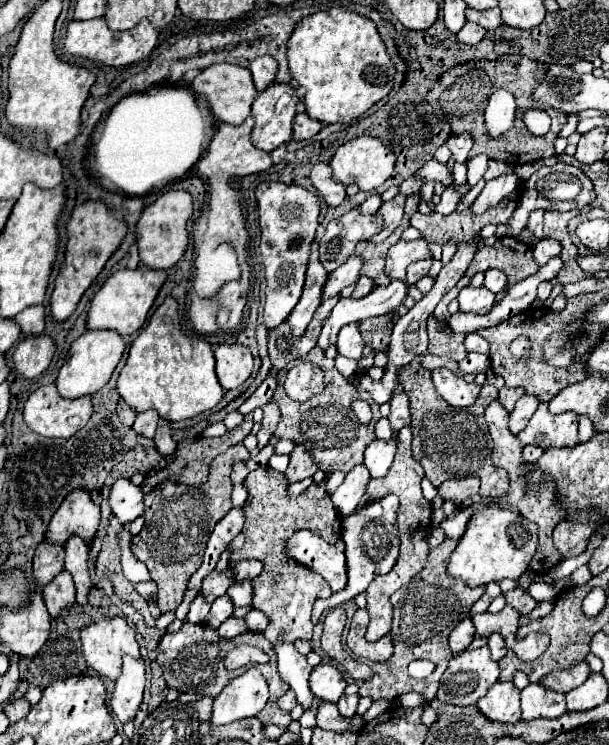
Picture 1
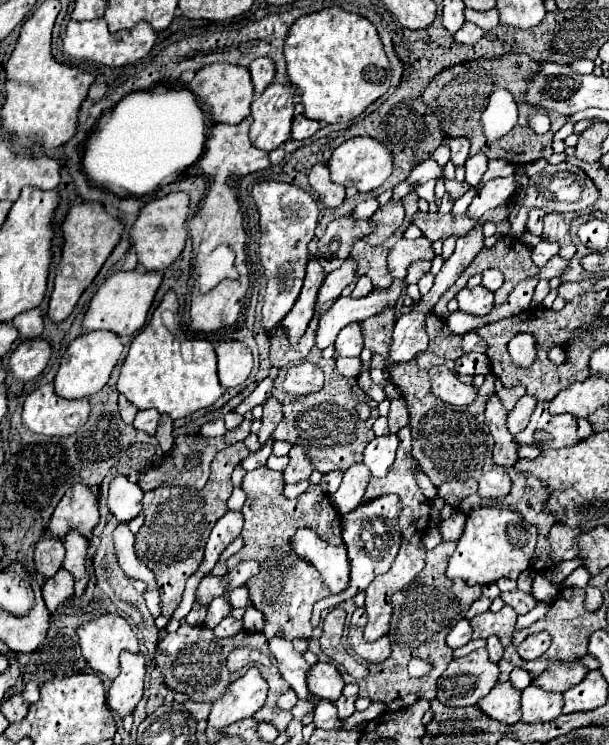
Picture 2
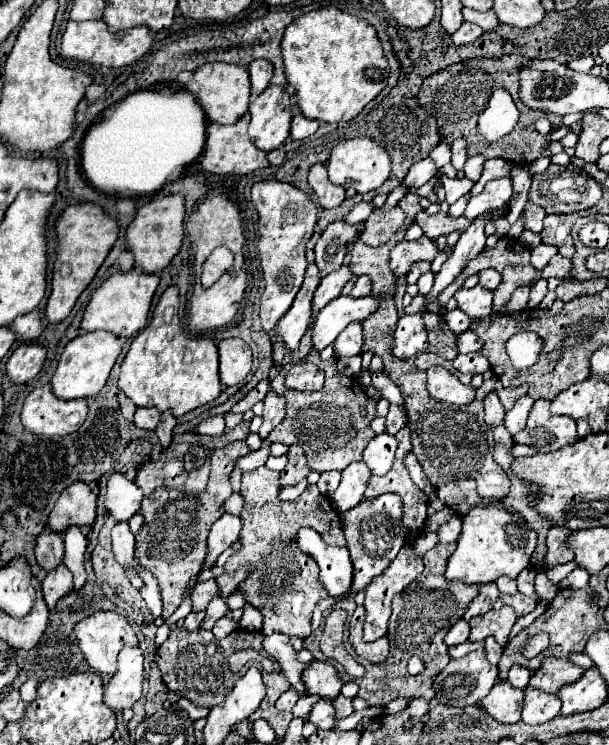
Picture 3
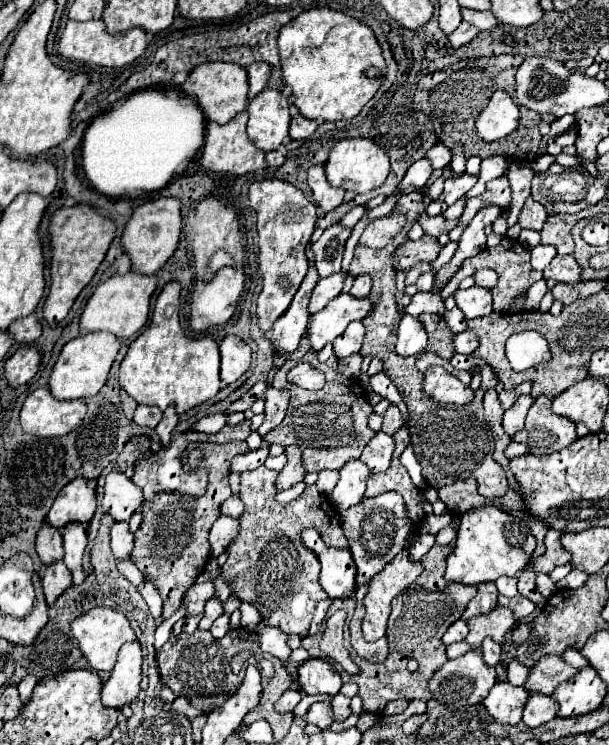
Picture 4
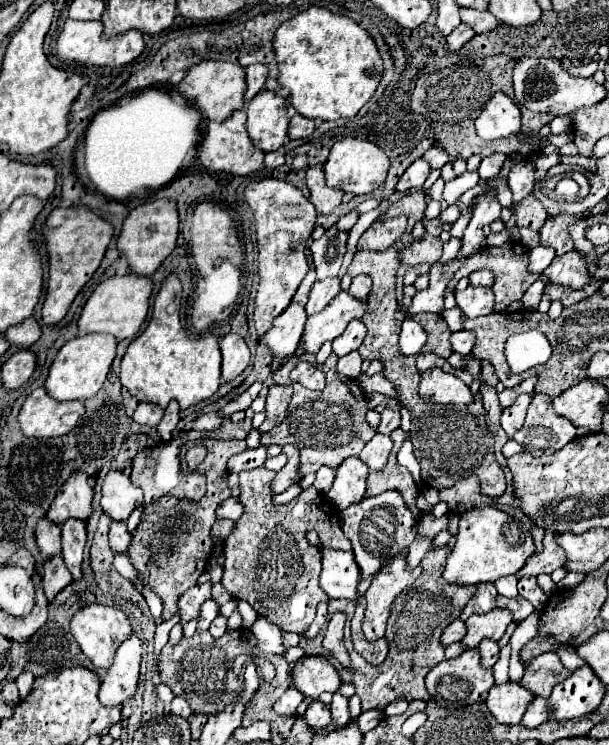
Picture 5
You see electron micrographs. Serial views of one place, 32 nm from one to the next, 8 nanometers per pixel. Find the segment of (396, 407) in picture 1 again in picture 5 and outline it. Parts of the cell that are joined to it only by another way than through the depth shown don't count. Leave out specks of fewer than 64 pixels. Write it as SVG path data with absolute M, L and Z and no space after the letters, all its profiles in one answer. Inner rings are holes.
M386 408L382 412L382 420L378 426L378 432L382 434L392 434L396 428L400 428L400 412L394 408Z

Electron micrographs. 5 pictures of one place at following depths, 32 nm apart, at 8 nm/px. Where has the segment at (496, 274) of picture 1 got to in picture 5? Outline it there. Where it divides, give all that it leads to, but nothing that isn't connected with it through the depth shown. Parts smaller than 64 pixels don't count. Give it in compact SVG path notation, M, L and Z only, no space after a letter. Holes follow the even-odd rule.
M478 270L478 272L474 272L470 276L470 280L472 280L472 286L486 286L486 288L490 288L494 284L494 272Z

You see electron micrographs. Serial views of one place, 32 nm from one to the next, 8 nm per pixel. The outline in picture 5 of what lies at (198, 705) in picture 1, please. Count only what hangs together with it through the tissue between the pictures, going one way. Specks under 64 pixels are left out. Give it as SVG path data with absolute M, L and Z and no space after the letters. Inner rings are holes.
M178 696L172 700L170 710L172 710L174 714L178 714L178 716L184 716L184 718L190 718L190 716L194 714L194 710L188 706L188 702L186 702L184 698L178 698Z

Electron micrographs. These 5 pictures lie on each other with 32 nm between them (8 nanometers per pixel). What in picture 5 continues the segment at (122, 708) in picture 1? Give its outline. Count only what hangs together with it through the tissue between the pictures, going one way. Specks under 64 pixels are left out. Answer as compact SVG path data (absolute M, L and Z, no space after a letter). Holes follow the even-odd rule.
M132 634L132 640L126 640L116 650L114 664L112 668L108 668L100 684L100 702L104 706L118 706L136 694L140 660L142 660L142 642L136 634Z

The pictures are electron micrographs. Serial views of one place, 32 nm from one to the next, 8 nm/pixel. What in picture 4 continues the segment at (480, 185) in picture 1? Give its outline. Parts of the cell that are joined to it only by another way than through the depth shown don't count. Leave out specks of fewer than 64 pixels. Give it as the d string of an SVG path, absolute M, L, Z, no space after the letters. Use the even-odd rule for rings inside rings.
M460 198L456 203L449 206L447 210L443 213L443 216L448 220L455 220L460 218L465 208L466 202L462 198Z

